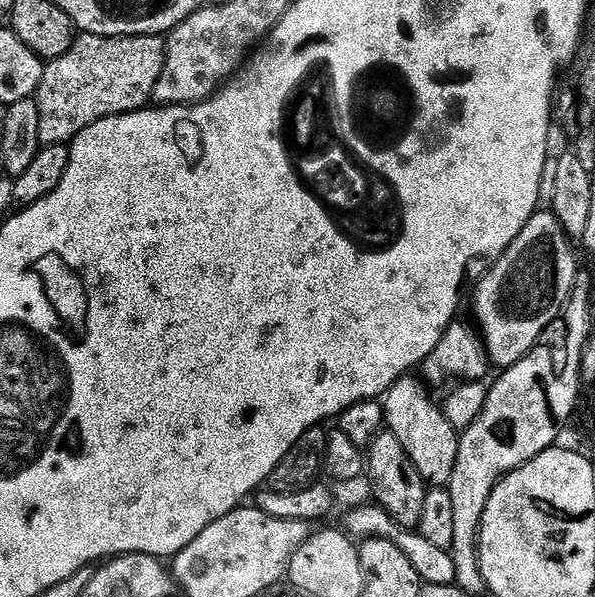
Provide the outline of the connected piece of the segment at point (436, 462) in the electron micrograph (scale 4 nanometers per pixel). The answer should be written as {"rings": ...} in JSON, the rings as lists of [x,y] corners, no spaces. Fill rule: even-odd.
{"rings":[[[406,376],[399,379],[389,389],[389,393],[384,395],[385,426],[399,440],[403,452],[409,457],[422,482],[433,488],[445,488],[451,480],[451,472],[455,472],[459,436],[453,431],[451,424],[447,424],[444,409],[429,399],[426,387],[414,378]]]}

